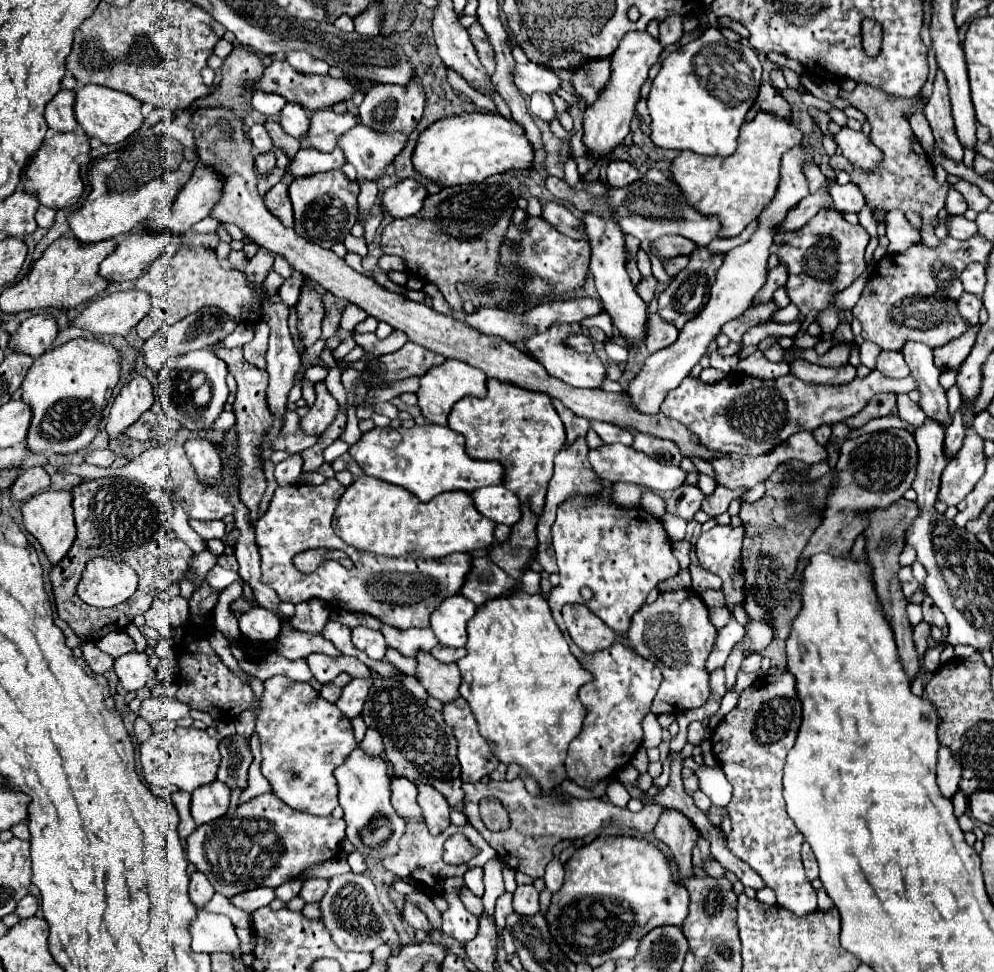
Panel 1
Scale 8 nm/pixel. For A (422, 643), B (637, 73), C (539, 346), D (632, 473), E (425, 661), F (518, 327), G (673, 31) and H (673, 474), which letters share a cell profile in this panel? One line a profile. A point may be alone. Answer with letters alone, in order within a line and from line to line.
A
B
C
D H
E
F
G

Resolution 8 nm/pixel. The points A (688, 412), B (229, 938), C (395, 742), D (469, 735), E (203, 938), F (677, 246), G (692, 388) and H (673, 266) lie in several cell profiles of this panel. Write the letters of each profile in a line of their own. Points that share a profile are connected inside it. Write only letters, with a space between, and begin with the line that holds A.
A G
B E
C
D
F
H

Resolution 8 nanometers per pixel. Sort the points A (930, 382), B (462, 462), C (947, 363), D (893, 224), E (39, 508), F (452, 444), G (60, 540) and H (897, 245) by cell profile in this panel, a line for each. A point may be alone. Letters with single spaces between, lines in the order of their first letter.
A
B F
C
D H
E G

